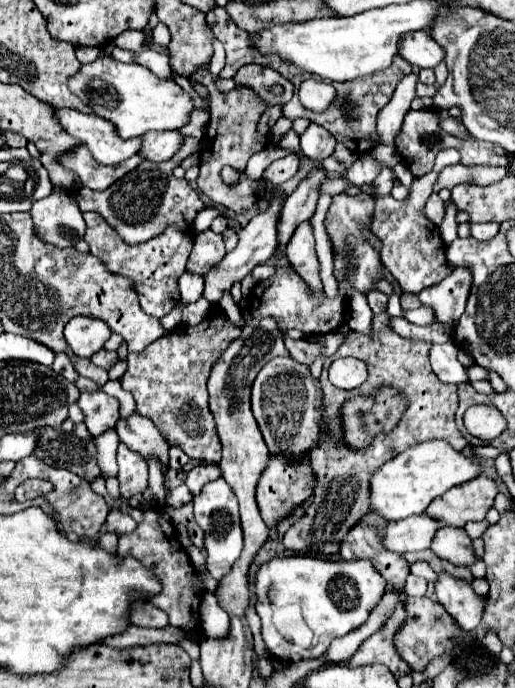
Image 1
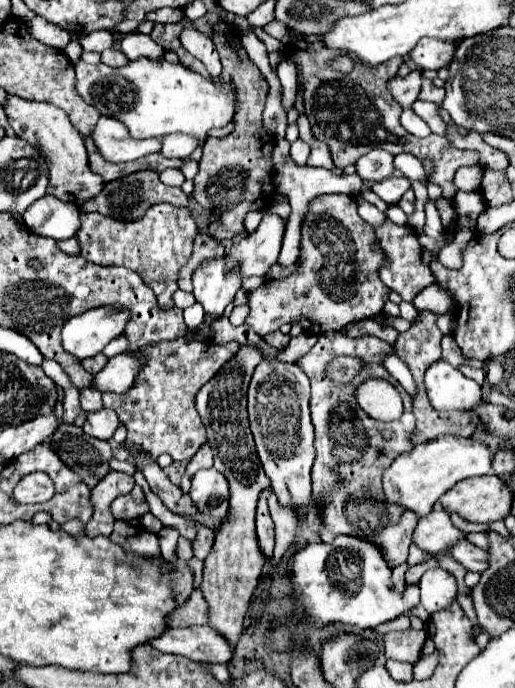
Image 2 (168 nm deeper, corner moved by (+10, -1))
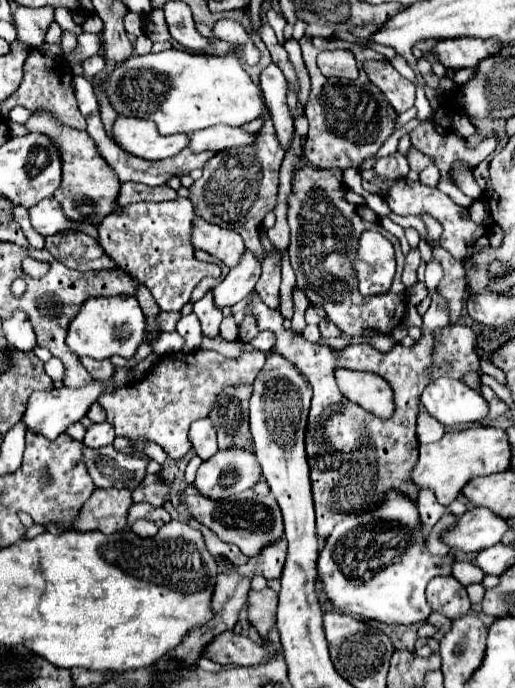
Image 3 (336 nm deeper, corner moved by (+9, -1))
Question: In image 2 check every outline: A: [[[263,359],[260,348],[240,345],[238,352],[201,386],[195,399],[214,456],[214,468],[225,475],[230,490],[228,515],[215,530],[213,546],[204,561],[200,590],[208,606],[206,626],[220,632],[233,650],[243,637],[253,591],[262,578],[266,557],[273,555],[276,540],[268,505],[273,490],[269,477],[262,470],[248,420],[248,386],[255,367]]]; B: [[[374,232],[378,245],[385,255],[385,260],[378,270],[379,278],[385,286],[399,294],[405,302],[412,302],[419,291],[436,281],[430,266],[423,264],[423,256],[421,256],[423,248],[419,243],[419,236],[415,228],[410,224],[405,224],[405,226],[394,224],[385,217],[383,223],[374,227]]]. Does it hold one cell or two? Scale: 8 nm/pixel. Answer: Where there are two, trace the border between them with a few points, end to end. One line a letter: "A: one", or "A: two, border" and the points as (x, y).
A: two, border (269, 487), (266, 487), (259, 494), (255, 506), (255, 533), (260, 552), (265, 557)
B: one

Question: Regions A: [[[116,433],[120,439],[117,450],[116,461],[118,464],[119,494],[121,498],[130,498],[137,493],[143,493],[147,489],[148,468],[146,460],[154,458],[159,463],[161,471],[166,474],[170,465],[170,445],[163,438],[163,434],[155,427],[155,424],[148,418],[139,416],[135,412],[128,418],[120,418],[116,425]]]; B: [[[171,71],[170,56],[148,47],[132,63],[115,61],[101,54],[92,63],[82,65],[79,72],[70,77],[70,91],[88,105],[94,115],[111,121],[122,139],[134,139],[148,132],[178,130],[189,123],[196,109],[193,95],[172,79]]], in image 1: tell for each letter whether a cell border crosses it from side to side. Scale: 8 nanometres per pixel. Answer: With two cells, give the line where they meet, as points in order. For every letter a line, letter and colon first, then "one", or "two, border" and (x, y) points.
A: two, border (120, 443), (122, 442), (145, 460)
B: two, border (134, 61), (138, 64), (143, 64), (159, 76), (171, 77)

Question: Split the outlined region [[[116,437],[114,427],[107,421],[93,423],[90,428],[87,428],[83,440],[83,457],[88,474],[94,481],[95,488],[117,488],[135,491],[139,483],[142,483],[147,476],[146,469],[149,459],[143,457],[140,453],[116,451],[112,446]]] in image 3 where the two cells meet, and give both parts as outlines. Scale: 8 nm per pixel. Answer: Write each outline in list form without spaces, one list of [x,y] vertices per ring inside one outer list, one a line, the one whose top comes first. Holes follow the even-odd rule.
[[[107,421],[93,423],[90,428],[87,428],[83,445],[92,449],[100,449],[112,445],[116,437],[114,427]]]
[[[83,445],[83,457],[95,488],[135,491],[147,476],[149,459],[140,453],[116,451],[112,445],[100,449]]]

